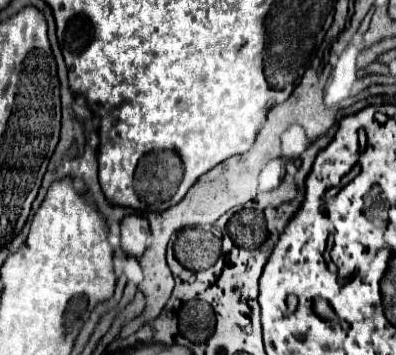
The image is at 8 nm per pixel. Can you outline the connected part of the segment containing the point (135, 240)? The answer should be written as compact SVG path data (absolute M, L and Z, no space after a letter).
M126 215L122 219L122 249L128 255L140 257L146 251L150 237L150 223L140 215Z

